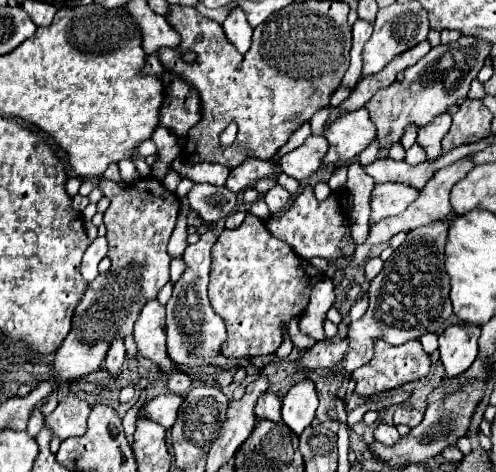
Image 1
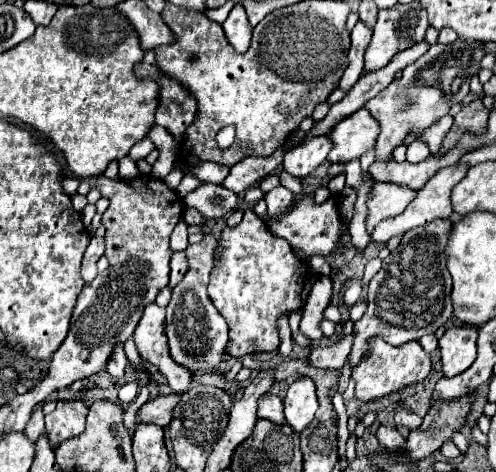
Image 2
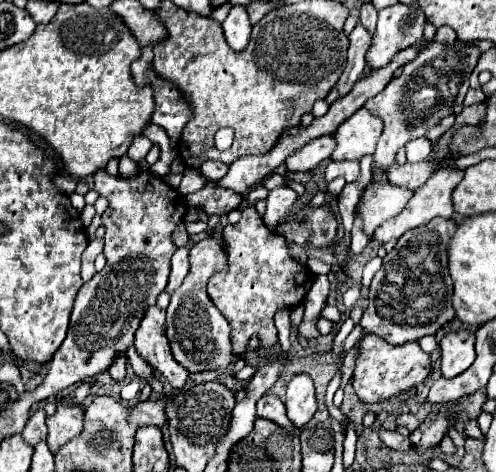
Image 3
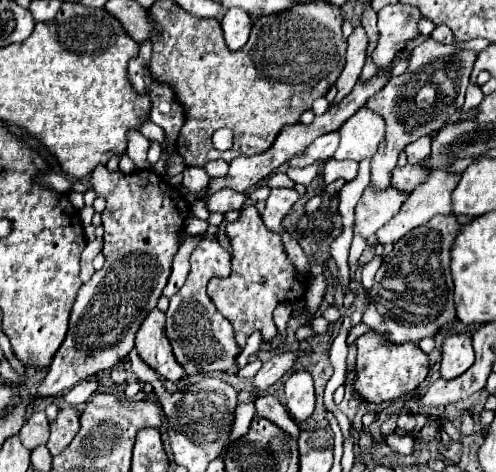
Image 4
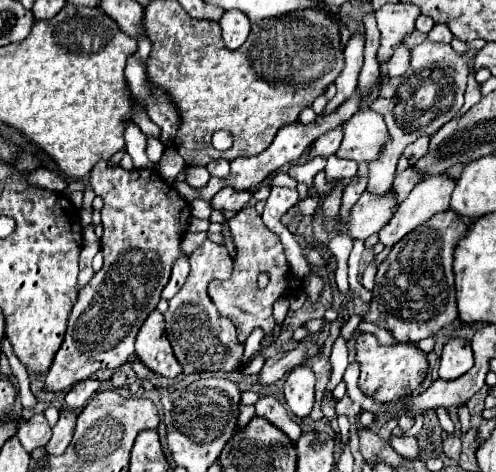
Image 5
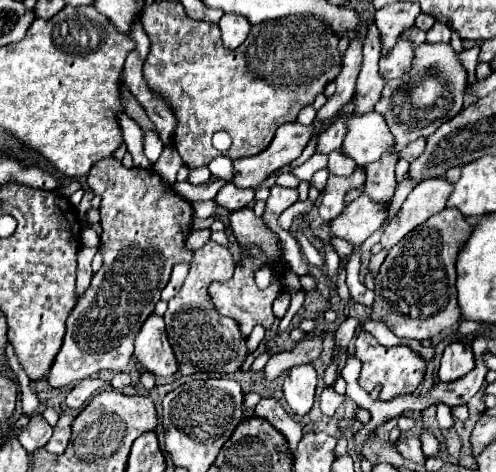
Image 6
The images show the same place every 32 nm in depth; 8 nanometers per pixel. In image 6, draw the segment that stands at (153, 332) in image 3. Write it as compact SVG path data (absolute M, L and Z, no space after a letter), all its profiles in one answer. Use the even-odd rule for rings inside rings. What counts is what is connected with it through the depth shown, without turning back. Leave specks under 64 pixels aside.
M152 314L140 328L136 336L136 360L156 376L172 376L178 372L178 362L174 358L172 346L166 336L162 316Z

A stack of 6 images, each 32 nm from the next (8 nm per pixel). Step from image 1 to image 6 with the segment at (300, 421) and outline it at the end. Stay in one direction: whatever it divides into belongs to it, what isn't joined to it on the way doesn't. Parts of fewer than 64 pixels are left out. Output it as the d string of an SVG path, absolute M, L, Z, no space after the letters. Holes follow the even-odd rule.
M302 364L288 370L284 380L284 398L294 414L306 416L314 404L316 370L312 364Z

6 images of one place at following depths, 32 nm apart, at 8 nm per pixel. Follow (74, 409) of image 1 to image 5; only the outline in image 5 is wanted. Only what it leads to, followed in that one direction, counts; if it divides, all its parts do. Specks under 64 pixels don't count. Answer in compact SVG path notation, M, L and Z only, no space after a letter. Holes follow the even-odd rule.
M74 410L60 412L58 422L52 428L52 438L45 446L49 454L57 456L64 453L72 440L72 432L76 428L76 418L78 418L78 412L74 412Z

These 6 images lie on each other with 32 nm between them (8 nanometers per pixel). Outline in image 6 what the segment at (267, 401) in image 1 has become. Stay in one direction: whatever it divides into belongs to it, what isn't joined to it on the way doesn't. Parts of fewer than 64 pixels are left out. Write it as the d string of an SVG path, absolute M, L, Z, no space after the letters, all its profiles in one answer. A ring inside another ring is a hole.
M262 398L258 404L256 404L256 410L254 410L256 416L268 420L276 430L280 430L284 434L284 438L288 440L288 446L290 450L296 450L296 444L300 442L302 438L302 428L300 424L286 412L286 408L276 400L276 398Z

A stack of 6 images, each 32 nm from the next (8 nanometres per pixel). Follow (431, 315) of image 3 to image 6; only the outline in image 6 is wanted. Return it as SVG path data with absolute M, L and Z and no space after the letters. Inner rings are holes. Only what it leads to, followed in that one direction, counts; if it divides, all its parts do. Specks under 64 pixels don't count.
M444 208L408 232L386 256L376 276L376 298L370 320L384 322L398 338L424 340L462 320L456 300L456 254L468 240L472 226L456 208Z

